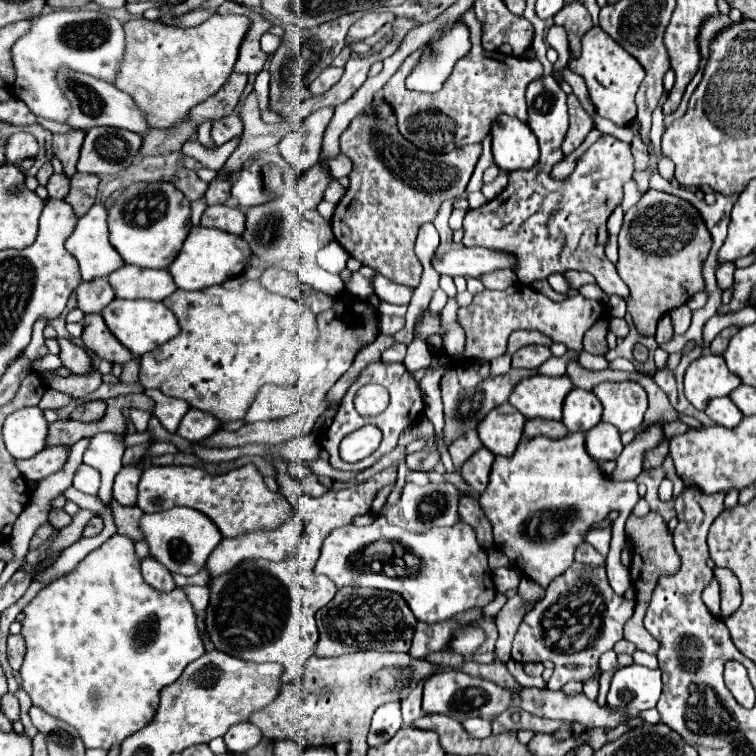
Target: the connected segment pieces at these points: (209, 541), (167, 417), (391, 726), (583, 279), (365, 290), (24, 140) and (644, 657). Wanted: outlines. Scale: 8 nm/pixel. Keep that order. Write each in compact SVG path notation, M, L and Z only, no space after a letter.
M171 508L155 514L143 514L141 518L141 530L145 540L149 542L149 554L165 564L173 574L193 576L203 566L213 548L223 540L219 528L205 516L203 512L195 508Z
M149 390L149 396L155 400L155 416L159 418L163 428L167 432L175 432L181 418L189 410L189 404L179 400L179 398L169 398L169 396L165 396L163 392L157 392L157 390Z
M399 702L383 704L383 706L381 706L379 710L375 710L375 714L373 714L367 744L369 744L369 746L379 746L379 744L387 742L389 738L395 736L395 732L397 732L401 726L403 726L403 720L401 720L401 704L399 704Z
M567 270L565 280L569 284L569 290L577 290L579 286L583 286L587 282L595 282L595 278L589 272L579 272L579 270Z
M363 266L359 272L353 272L349 280L345 280L345 290L351 292L355 298L365 300L367 296L373 294L371 276L375 276L375 270L371 270L369 266Z
M17 132L13 134L9 140L7 140L7 148L5 148L5 154L7 154L7 160L9 162L19 162L23 158L29 158L29 156L37 156L37 140L33 134L29 132Z
M635 650L633 652L633 660L635 660L635 664L647 666L647 668L657 668L657 656L655 654L649 654L649 652L643 652L643 650Z

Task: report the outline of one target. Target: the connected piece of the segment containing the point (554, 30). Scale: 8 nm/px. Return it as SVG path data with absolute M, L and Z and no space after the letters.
M551 26L547 32L547 44L559 52L559 60L567 64L569 62L569 44L567 44L567 32L561 26Z

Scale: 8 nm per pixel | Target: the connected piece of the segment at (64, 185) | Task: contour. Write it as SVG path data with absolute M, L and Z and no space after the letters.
M53 174L49 178L47 184L47 192L49 192L49 200L63 200L69 192L69 180L65 174Z

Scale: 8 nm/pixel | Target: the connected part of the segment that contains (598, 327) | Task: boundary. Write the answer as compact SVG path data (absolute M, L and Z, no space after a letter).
M601 320L585 334L585 340L583 340L585 350L591 352L591 354L601 354L603 356L607 352L605 336L607 336L607 320Z

